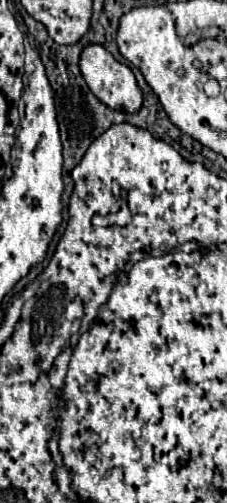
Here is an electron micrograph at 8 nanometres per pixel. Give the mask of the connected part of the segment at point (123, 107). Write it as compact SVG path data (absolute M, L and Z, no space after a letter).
M93 44L93 46L87 46L81 52L81 74L83 74L83 80L87 82L89 90L107 108L119 110L119 112L129 112L129 114L133 114L133 112L137 112L141 108L141 98L143 96L141 96L141 90L137 86L137 80L135 80L131 68L117 62L103 46Z

